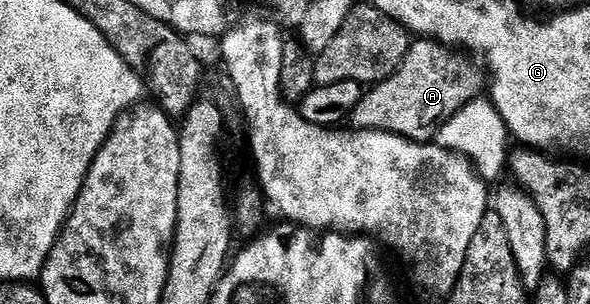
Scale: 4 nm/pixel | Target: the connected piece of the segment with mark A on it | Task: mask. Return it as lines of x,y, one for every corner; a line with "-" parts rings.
412,40
411,49
398,69
364,92
361,103
357,103
349,118
350,128
392,133
410,141
434,142
440,125
457,115
457,111
470,101
484,96
484,70
474,60
466,59
471,60
462,52
437,41

